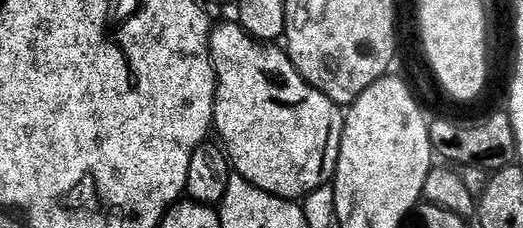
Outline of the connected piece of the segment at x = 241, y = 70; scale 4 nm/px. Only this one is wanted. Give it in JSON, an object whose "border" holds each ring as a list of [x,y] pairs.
{"border":[[[235,21],[213,25],[208,35],[208,53],[216,73],[216,99],[212,105],[215,133],[220,133],[231,169],[262,192],[279,198],[300,200],[312,194],[336,173],[344,131],[345,111],[318,92],[296,70],[279,45],[257,42]]]}

